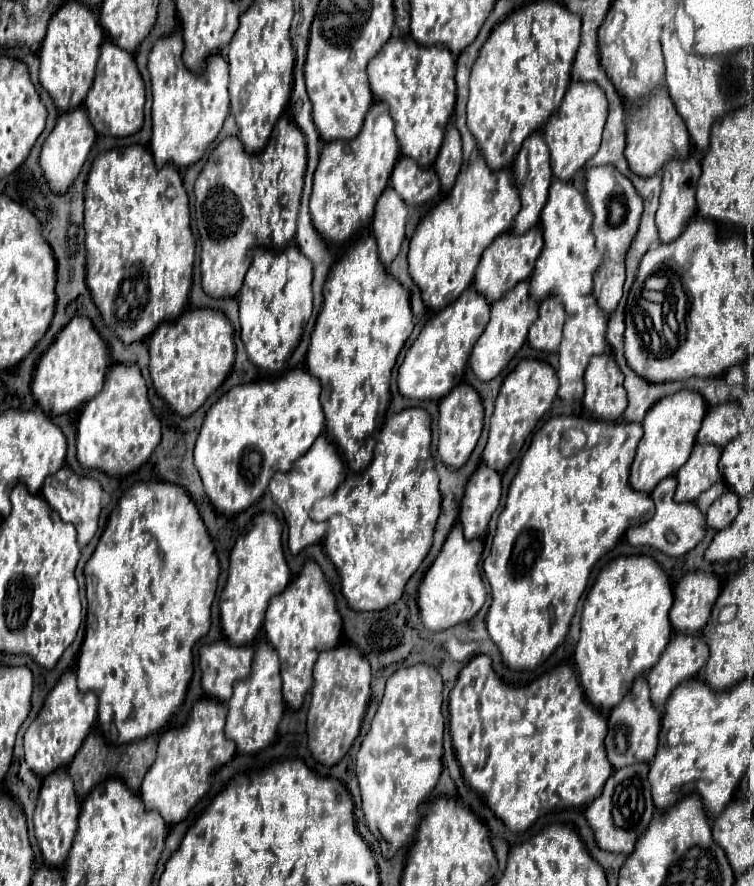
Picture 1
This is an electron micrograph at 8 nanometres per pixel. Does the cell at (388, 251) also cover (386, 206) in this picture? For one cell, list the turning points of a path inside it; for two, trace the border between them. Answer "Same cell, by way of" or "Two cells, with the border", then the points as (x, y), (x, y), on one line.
Same cell, by way of (393, 247)

